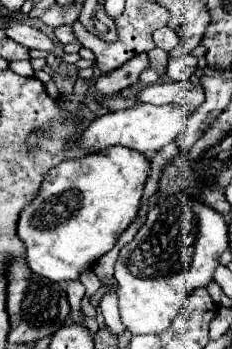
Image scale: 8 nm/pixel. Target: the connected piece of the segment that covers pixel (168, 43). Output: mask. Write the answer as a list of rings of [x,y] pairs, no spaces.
[[[161,27],[159,31],[155,31],[153,33],[153,41],[155,41],[155,45],[157,47],[161,47],[161,49],[165,49],[165,51],[171,51],[171,49],[175,49],[175,47],[179,47],[179,37],[169,29],[169,27]]]

